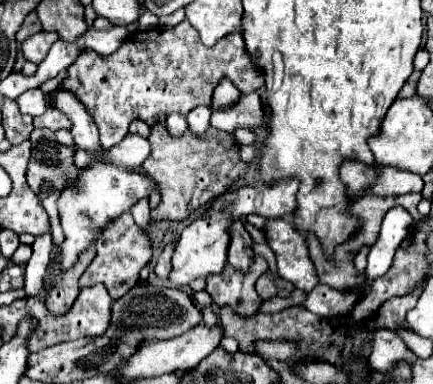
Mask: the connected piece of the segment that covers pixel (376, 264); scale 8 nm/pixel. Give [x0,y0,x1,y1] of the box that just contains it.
[365,206,413,284]

